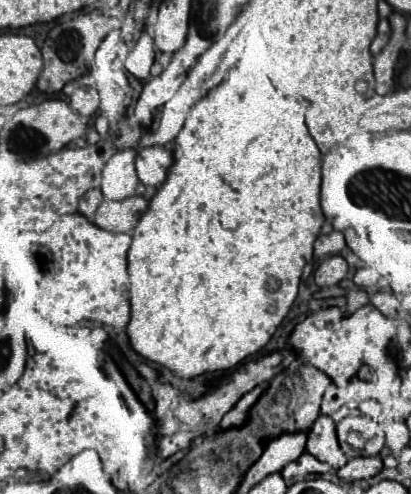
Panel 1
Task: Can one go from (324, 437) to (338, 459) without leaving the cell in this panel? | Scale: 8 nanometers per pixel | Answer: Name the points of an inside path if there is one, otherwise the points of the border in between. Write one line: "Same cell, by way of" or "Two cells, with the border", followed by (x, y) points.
Same cell, by way of (327, 452)

